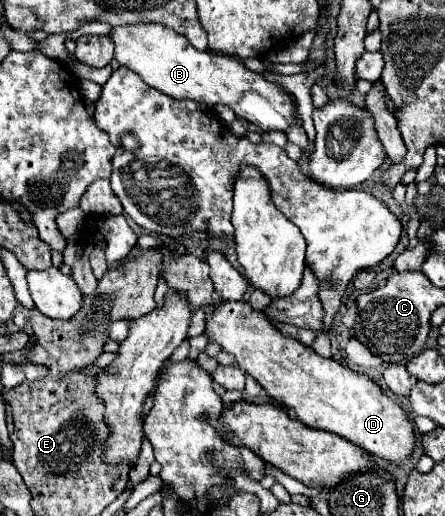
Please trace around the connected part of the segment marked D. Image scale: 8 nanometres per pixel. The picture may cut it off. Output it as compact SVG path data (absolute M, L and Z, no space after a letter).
M223 301L205 321L207 339L211 343L217 343L221 351L235 357L235 363L241 371L249 373L253 379L259 381L259 385L267 391L269 397L273 397L279 405L285 405L287 409L295 411L297 419L313 429L331 431L361 449L383 457L393 463L401 463L409 459L415 439L413 439L413 425L407 421L405 411L387 395L381 393L381 387L373 383L367 375L357 373L333 359L319 357L311 347L299 345L299 341L291 341L291 337L283 337L271 323L267 323L267 317L259 311L253 311L247 301Z

